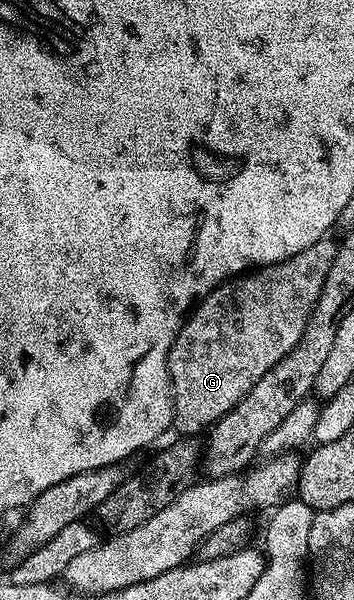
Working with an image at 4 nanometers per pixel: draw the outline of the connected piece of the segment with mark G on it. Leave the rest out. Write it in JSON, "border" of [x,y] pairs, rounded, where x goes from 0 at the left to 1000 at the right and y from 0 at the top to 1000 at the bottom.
{"border":[[[932,393],[912,395],[884,405],[884,412],[862,412],[862,418],[839,418],[839,425],[816,432],[650,463],[542,513],[472,593],[472,627],[483,630],[483,705],[492,720],[506,720],[497,723],[562,725],[571,715],[573,720],[593,717],[720,643],[749,618],[782,612],[782,605],[850,572],[850,558],[862,558],[884,512],[918,478],[929,445],[941,445],[952,408],[935,400]]]}

